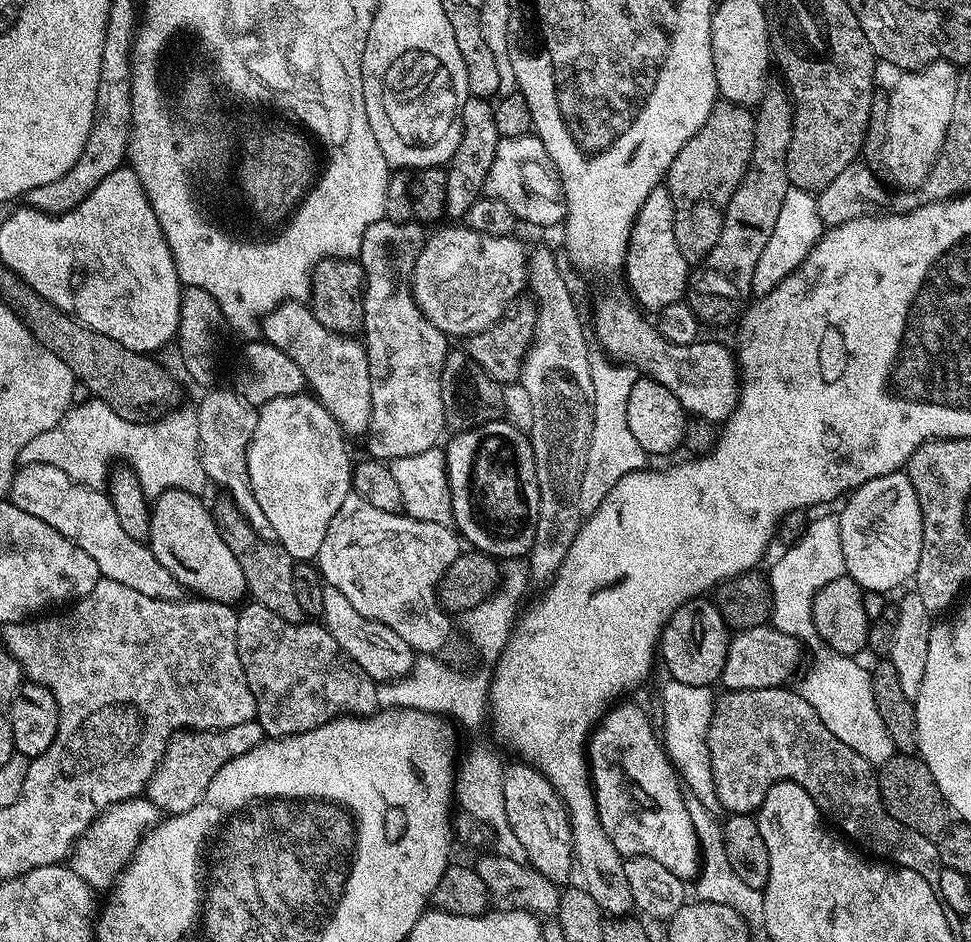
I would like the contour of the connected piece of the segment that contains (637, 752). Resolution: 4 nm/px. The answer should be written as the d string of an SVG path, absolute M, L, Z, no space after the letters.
M619 704L609 707L601 715L591 729L586 745L588 767L595 773L596 809L602 830L608 832L614 850L618 850L621 856L649 856L654 862L662 862L670 874L678 874L680 880L695 881L700 871L700 847L694 834L694 822L690 822L690 810L686 810L686 792L676 765L672 763L657 729L656 732L652 729L647 714L636 704Z

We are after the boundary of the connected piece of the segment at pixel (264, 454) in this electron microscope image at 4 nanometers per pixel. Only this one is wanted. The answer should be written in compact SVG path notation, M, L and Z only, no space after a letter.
M315 395L279 396L259 405L254 434L248 443L250 486L254 490L254 498L258 498L258 506L262 506L270 526L274 526L276 540L291 554L293 561L315 561L322 538L326 538L330 518L338 514L338 506L342 506L352 492L354 460L348 457L344 443L346 437L340 424Z

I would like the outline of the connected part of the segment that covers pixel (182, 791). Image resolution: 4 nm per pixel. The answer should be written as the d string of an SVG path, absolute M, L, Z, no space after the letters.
M254 718L246 722L238 722L236 726L230 726L223 730L181 730L177 732L168 741L166 750L160 759L160 765L157 766L154 774L148 780L146 798L155 808L160 809L161 813L168 816L177 816L186 810L194 810L194 806L198 806L202 794L206 794L206 786L210 786L214 774L218 774L218 770L222 768L225 762L249 752L254 746L261 744L265 738L262 726Z

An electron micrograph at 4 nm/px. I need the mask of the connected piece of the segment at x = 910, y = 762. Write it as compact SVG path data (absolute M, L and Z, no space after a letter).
M897 754L891 756L885 764L879 765L878 779L884 809L899 824L905 824L910 830L922 834L928 840L936 840L950 826L950 809L944 800L942 790L938 790L938 782L934 782L934 774L916 754Z

